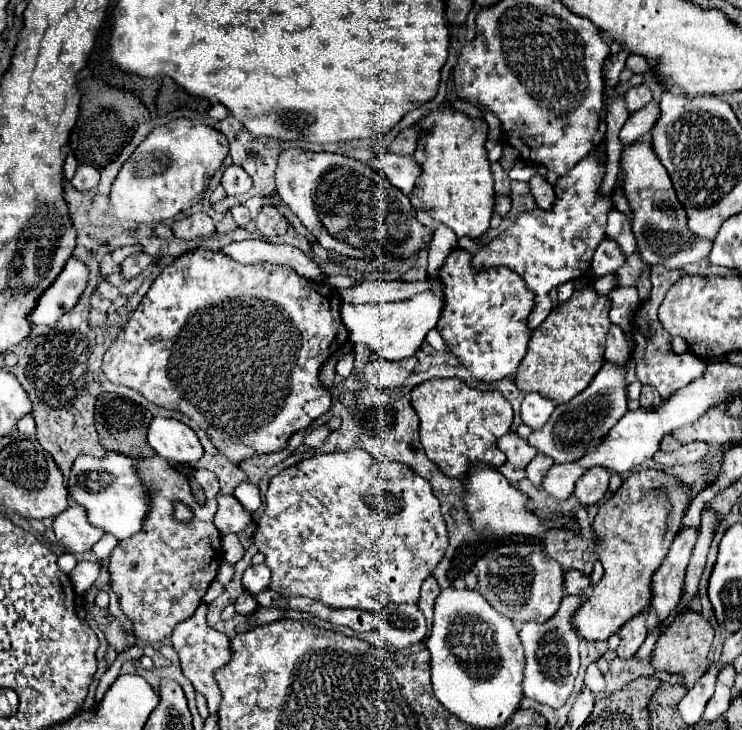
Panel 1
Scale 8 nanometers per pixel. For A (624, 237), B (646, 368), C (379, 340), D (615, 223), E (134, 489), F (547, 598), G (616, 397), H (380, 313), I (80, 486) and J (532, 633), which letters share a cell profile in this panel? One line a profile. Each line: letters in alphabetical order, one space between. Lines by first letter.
A D
B
C H
E I
F
G
J

